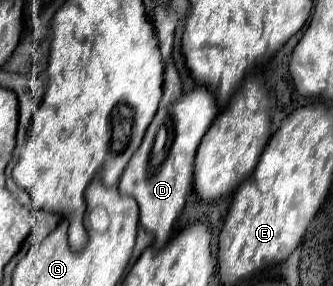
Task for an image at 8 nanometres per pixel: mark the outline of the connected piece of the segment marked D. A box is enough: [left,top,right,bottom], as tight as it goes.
[120,87,218,249]

